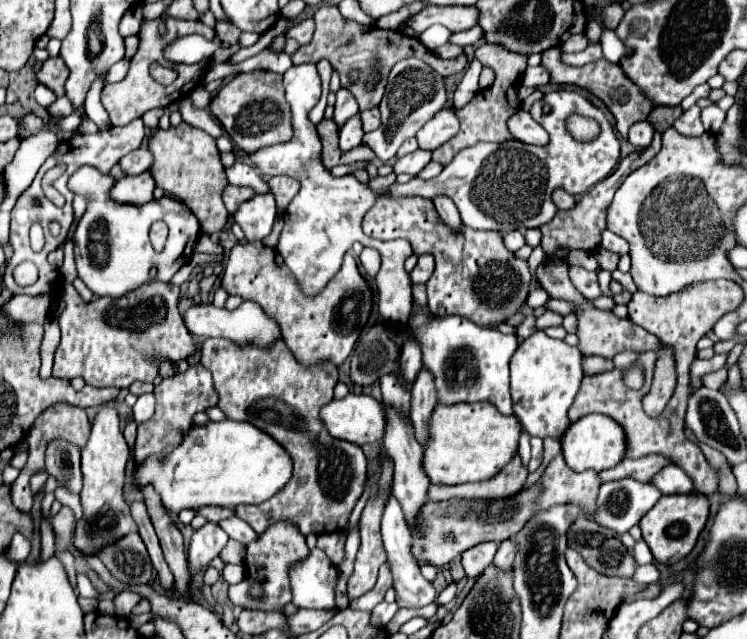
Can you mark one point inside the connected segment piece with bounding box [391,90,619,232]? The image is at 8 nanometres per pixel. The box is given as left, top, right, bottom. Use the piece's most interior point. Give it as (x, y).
(508, 186)

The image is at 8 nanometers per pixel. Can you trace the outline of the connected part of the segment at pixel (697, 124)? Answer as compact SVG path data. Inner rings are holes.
M691 106L673 122L673 126L677 128L677 132L683 132L685 136L701 136L705 132L701 124L701 108Z

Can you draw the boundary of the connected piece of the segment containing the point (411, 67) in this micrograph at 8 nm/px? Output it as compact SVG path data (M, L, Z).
M417 58L401 60L391 70L389 80L387 80L387 88L385 88L385 96L379 104L383 124L379 130L367 132L363 136L363 144L367 144L377 154L377 158L381 162L391 162L397 154L397 148L405 140L413 138L423 128L423 124L435 112L439 112L445 104L447 104L447 90L445 90L443 76L439 76L423 60L417 60Z

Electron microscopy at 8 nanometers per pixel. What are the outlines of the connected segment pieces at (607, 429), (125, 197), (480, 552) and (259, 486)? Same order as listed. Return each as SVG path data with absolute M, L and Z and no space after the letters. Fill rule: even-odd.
M587 414L587 416L579 418L577 422L571 422L569 430L565 430L565 434L561 436L559 442L561 442L561 454L567 462L567 466L577 472L585 472L589 468L593 468L597 472L613 468L623 460L623 454L625 454L623 428L615 420L611 420L603 414Z
M149 172L139 176L125 176L113 184L109 198L117 204L147 204L153 200L153 188L155 182Z
M483 542L465 550L465 554L461 554L461 564L465 574L469 578L477 578L491 564L497 548L499 548L497 542Z
M207 422L205 426L193 426L189 434L185 434L183 442L169 454L151 454L147 460L135 466L133 470L133 484L141 490L147 484L155 488L161 496L163 506L171 514L179 514L181 510L195 510L201 506L237 506L237 504L259 504L269 500L281 486L287 484L291 478L293 464L289 454L265 432L255 428L249 422Z

